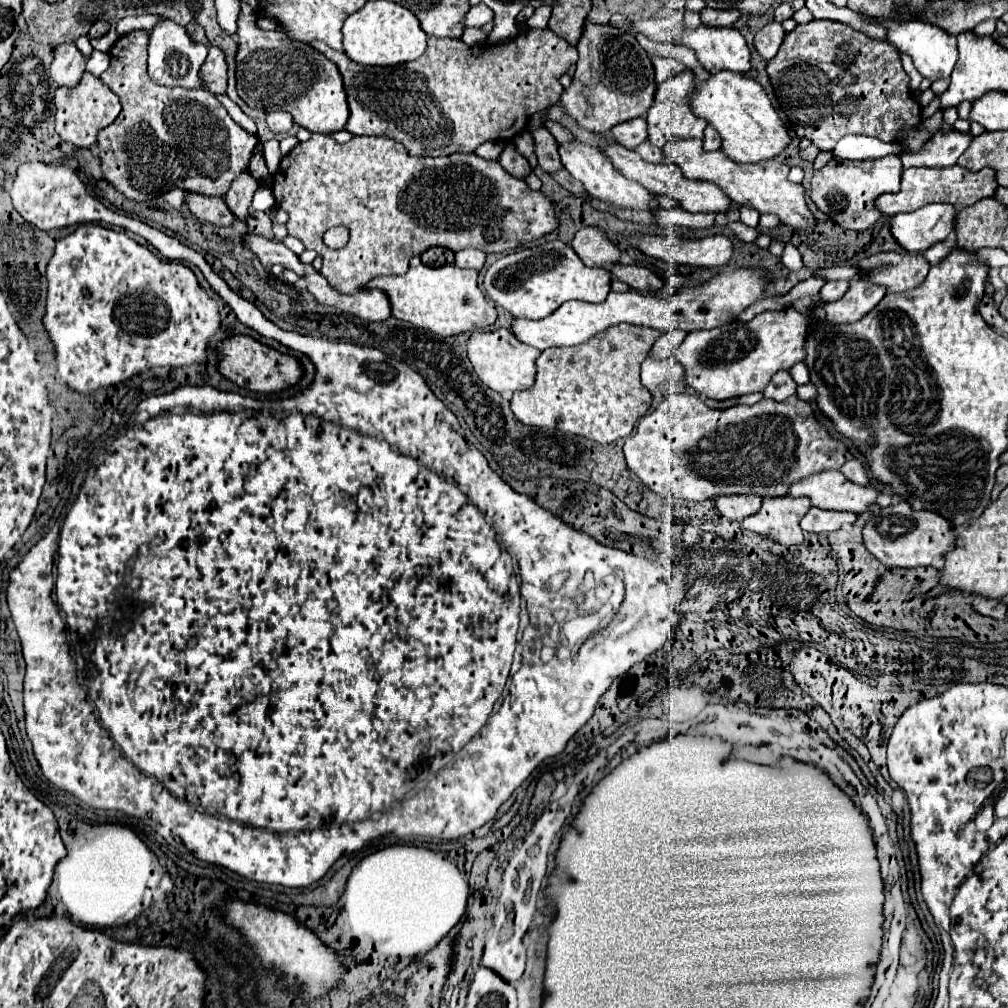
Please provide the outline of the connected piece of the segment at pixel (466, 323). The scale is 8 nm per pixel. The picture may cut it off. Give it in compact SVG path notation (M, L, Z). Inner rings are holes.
M420 264L402 276L374 278L368 288L380 288L388 294L394 318L406 318L406 322L424 330L442 330L442 336L486 330L498 318L494 302L486 300L478 288L478 270L464 270L454 264L440 268Z

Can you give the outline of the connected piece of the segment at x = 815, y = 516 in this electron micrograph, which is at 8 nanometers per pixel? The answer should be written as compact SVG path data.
M812 506L806 516L800 520L800 526L804 532L812 534L828 534L834 530L840 530L842 524L846 522L856 522L856 514L852 512L832 512L832 510L822 510Z

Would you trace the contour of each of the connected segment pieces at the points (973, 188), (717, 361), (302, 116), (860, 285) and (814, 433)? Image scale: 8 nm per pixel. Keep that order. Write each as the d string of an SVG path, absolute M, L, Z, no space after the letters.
M908 168L902 172L902 186L894 194L884 194L876 198L876 208L886 216L896 216L900 212L914 212L932 202L948 202L954 206L970 206L986 196L994 196L996 172L992 168L982 168L980 172L968 172L966 168Z
M786 308L782 312L762 312L754 316L750 322L734 322L724 330L696 330L686 334L684 342L674 352L674 358L686 368L686 382L692 386L700 396L714 398L714 400L728 400L736 396L744 396L750 392L762 392L770 378L778 370L788 370L792 364L804 360L804 340L808 336L808 328L812 328L812 312L796 312L796 308Z
M242 4L236 32L240 38L240 48L236 54L238 96L256 110L290 112L294 122L310 132L334 134L344 130L350 108L336 64L324 58L322 52L310 44L290 40L284 32L260 30L256 26L256 18L256 12L248 4Z
M852 280L848 292L836 300L820 304L820 308L826 310L824 322L828 324L852 324L858 322L864 314L868 314L882 298L886 290L878 284L864 282L864 280Z
M670 394L650 414L646 414L636 430L624 442L624 456L628 468L662 498L682 500L708 500L720 494L756 494L756 496L786 496L794 482L800 482L816 472L840 468L844 460L850 460L850 450L828 434L810 408L810 402L792 394L784 402L762 398L760 402L746 406L736 404L726 410L708 408L698 396Z

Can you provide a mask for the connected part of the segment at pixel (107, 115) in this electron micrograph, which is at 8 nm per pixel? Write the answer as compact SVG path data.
M90 72L82 74L82 80L74 88L58 88L54 94L54 106L56 106L56 132L64 142L72 142L76 146L90 148L96 144L96 134L100 128L112 124L116 116L120 114L120 98L102 84L100 78L96 78Z

